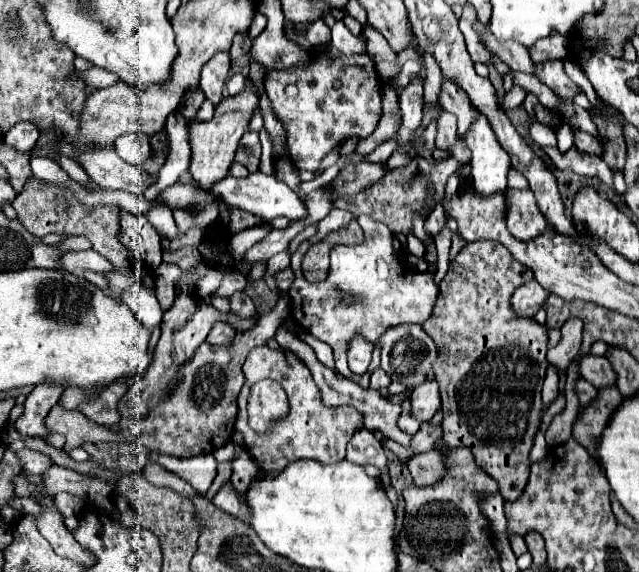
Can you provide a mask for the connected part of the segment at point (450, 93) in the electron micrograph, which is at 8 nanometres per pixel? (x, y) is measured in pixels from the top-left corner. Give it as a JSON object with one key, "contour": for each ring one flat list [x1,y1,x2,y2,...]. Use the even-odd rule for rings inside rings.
{"contour":[[451,80,443,82,441,96,439,96,439,106,457,116,457,124,459,124,461,134,467,132,467,128,479,116,479,112,473,108,471,100,467,100,467,94,461,88,455,88,455,84,451,84]]}

